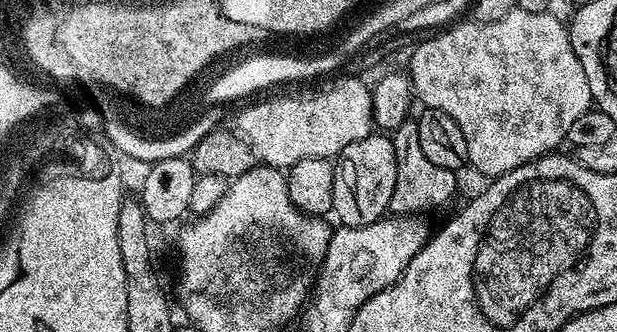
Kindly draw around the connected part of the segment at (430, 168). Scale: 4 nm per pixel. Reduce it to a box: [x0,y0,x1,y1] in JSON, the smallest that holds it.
[389,118,459,216]

